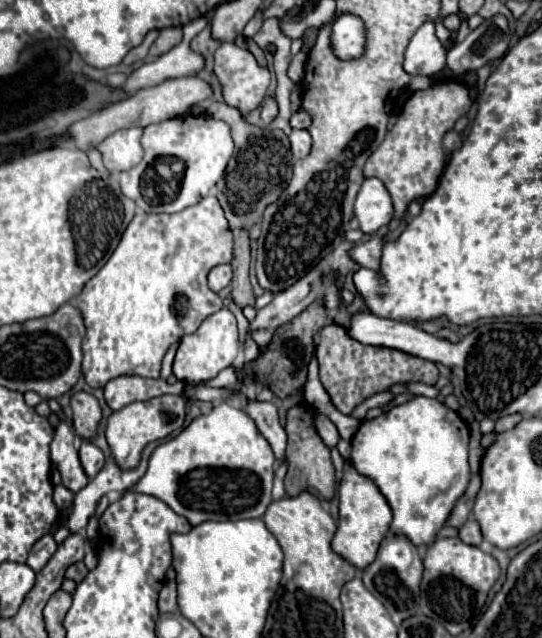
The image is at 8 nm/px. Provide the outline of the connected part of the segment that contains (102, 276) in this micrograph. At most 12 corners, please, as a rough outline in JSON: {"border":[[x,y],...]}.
{"border":[[216,197],[136,215],[76,297],[90,387],[160,377],[222,309]]}

